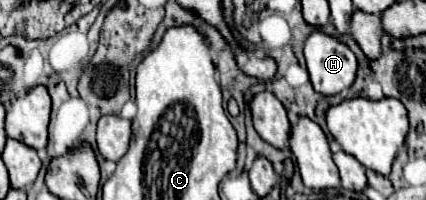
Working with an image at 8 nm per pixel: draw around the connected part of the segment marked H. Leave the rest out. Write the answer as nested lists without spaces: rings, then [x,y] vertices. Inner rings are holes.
[[[314,31],[304,43],[304,57],[310,81],[322,95],[340,93],[356,79],[356,55],[332,35]]]

